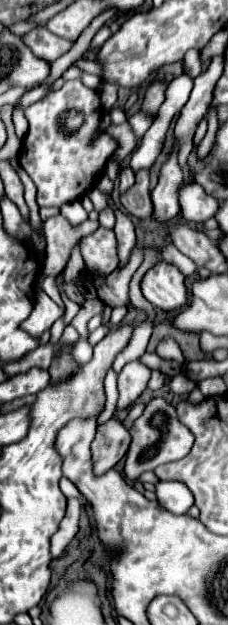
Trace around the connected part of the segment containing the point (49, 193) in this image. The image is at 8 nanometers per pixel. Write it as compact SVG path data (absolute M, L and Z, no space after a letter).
M66 81L64 87L28 107L28 133L22 141L18 163L30 175L38 189L40 207L60 207L80 199L104 169L108 157L116 151L117 141L106 132L92 141L102 117L98 93L82 81Z

